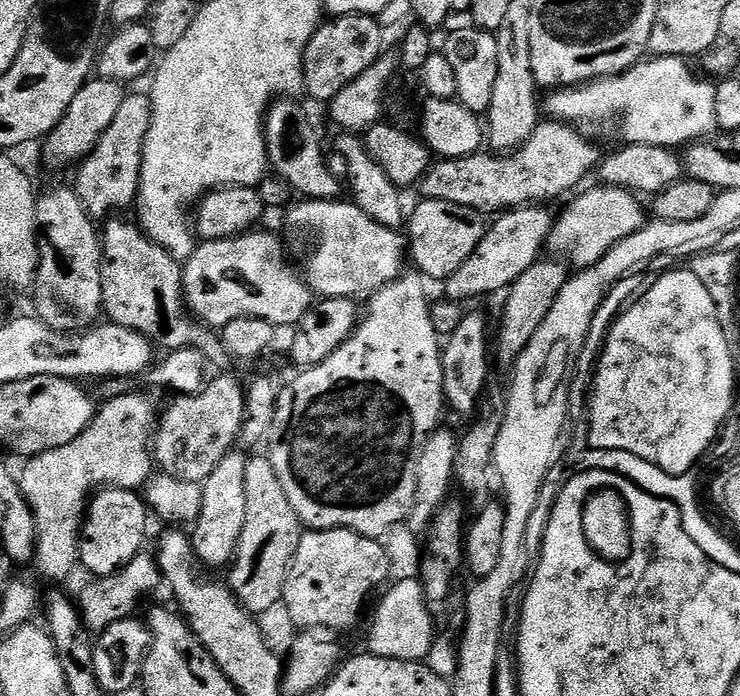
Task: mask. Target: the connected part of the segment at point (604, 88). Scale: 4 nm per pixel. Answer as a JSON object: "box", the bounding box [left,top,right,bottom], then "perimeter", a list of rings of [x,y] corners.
{"box":[543,56,717,150],"perimeter":[[[682,56],[645,58],[618,76],[604,76],[575,88],[557,88],[547,93],[543,111],[561,124],[570,124],[585,134],[620,124],[624,144],[662,146],[673,150],[708,137],[717,131],[714,118],[716,84],[703,75],[695,76]]]}

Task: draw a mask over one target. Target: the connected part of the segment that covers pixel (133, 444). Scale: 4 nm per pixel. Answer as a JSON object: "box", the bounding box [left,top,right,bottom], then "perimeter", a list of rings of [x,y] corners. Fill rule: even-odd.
{"box":[18,390,158,580],"perimeter":[[[128,390],[123,396],[105,399],[103,403],[97,407],[95,418],[88,423],[86,430],[82,430],[82,434],[78,434],[78,438],[74,438],[74,442],[66,442],[66,446],[58,446],[54,450],[46,450],[45,452],[38,453],[37,456],[31,457],[25,463],[28,465],[25,466],[24,473],[21,471],[18,476],[22,494],[29,506],[32,507],[32,513],[36,519],[36,558],[34,568],[37,568],[48,580],[68,580],[72,576],[72,571],[78,568],[80,564],[80,531],[84,529],[84,518],[88,510],[90,497],[93,493],[105,488],[131,488],[133,490],[140,490],[151,481],[154,475],[154,457],[150,445],[158,423],[158,408],[156,412],[155,402],[144,392]]]}

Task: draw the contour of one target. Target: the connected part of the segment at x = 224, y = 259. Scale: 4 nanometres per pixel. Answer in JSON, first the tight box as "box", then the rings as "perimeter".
{"box":[183,230,314,330],"perimeter":[[[253,230],[230,238],[229,240],[206,240],[197,243],[189,260],[183,261],[184,302],[189,312],[202,324],[213,330],[219,330],[238,318],[262,318],[277,326],[300,323],[314,303],[314,293],[308,281],[299,271],[288,265],[284,257],[284,244],[272,232]]]}

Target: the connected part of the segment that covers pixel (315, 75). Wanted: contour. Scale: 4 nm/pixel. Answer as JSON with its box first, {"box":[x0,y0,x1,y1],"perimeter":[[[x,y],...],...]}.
{"box":[304,16,385,102],"perimeter":[[[337,16],[328,18],[321,23],[320,29],[310,38],[306,46],[304,55],[304,92],[312,100],[324,100],[331,102],[338,94],[338,90],[343,90],[345,86],[350,86],[358,74],[370,70],[374,62],[385,51],[384,32],[380,29],[379,19],[376,16]]]}

